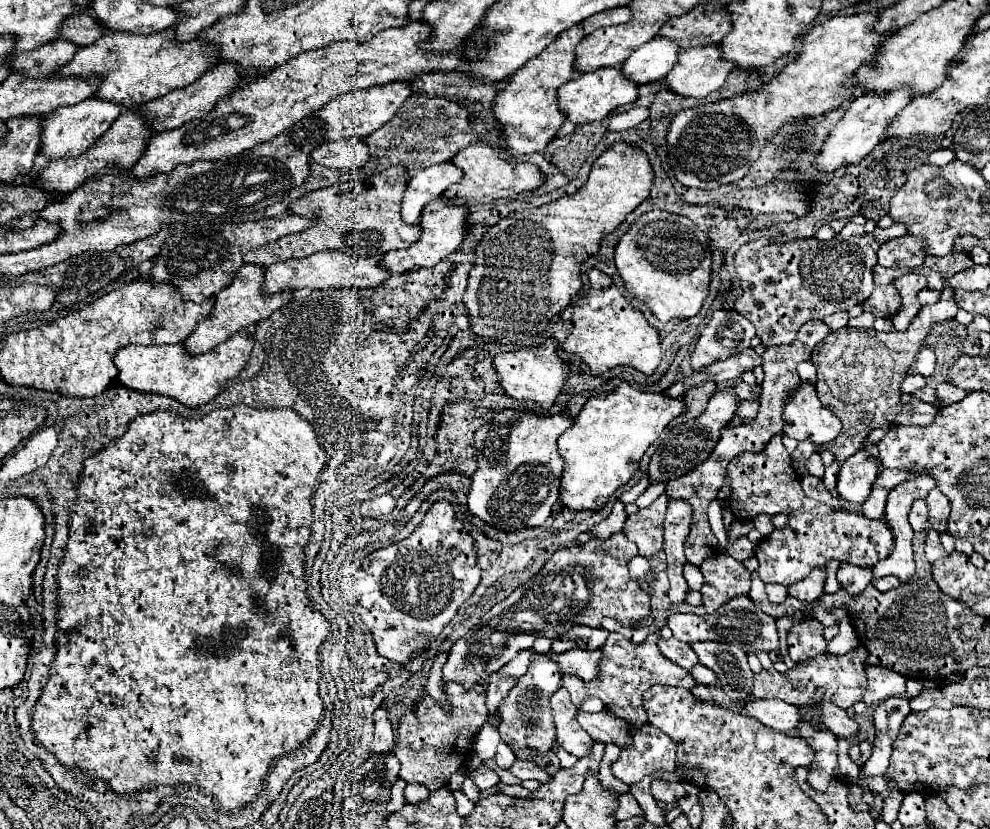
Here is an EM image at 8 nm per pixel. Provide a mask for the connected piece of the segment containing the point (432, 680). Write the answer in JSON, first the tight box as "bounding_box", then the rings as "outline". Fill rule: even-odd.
{"bounding_box":[426,654,450,712],"outline":[[[440,654],[436,656],[434,664],[432,664],[432,670],[430,670],[430,676],[428,676],[428,682],[426,682],[426,691],[434,700],[436,700],[444,710],[449,712],[450,707],[446,695],[442,690],[442,666],[446,662],[448,654]]]}

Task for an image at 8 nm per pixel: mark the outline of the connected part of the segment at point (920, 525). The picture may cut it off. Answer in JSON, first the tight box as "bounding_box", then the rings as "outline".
{"bounding_box":[910,500,928,532],"outline":[[[916,500],[910,510],[910,526],[914,532],[922,532],[928,528],[928,506],[926,500]]]}

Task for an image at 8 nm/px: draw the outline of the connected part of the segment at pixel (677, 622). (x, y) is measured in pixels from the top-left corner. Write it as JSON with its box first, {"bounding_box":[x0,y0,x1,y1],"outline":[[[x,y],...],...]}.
{"bounding_box":[668,596,778,654],"outline":[[[748,596],[742,598],[734,598],[734,602],[728,602],[726,606],[722,606],[722,610],[716,610],[710,616],[696,616],[696,614],[672,614],[668,618],[668,628],[674,632],[676,640],[682,642],[706,642],[706,640],[714,640],[714,642],[726,642],[726,644],[734,644],[740,646],[746,654],[754,654],[758,650],[762,652],[772,652],[778,650],[778,634],[776,634],[776,620],[768,614],[764,614],[758,606],[754,606],[754,602]]]}

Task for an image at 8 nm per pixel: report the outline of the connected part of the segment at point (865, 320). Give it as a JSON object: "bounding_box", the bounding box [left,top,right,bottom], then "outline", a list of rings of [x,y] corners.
{"bounding_box":[848,312,874,328],"outline":[[[862,312],[860,316],[850,318],[848,326],[852,326],[852,328],[872,328],[872,322],[874,322],[874,316],[870,312]]]}

